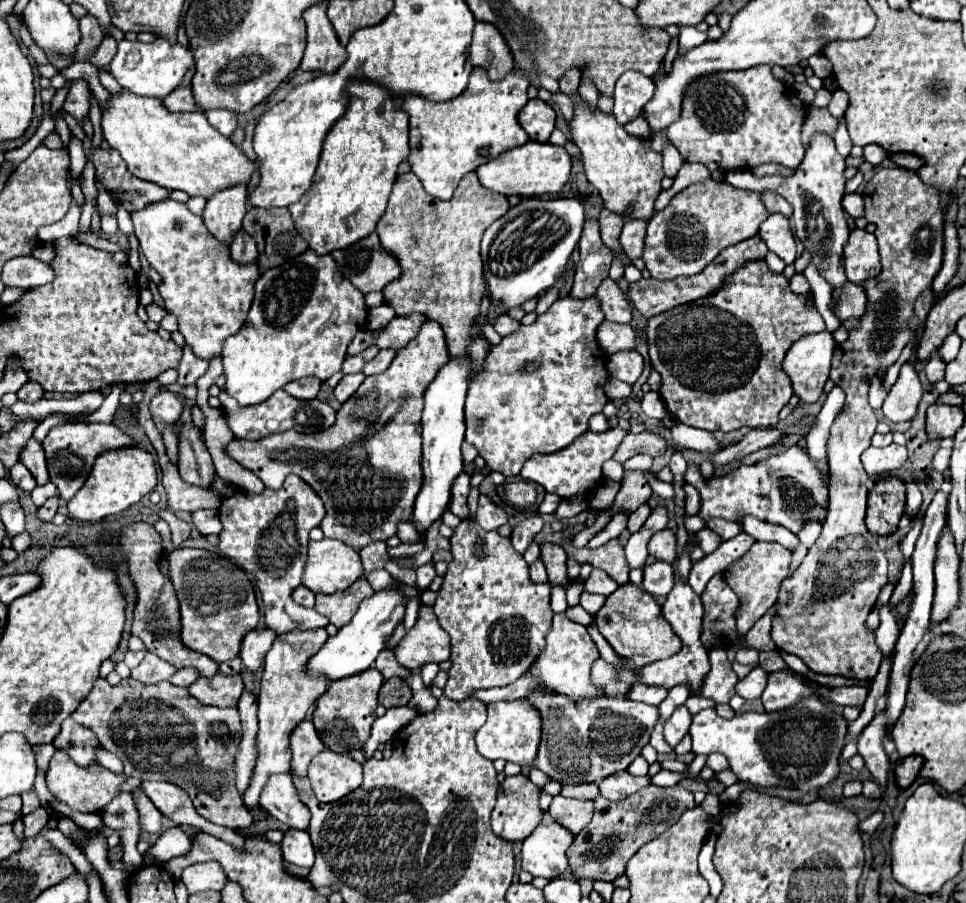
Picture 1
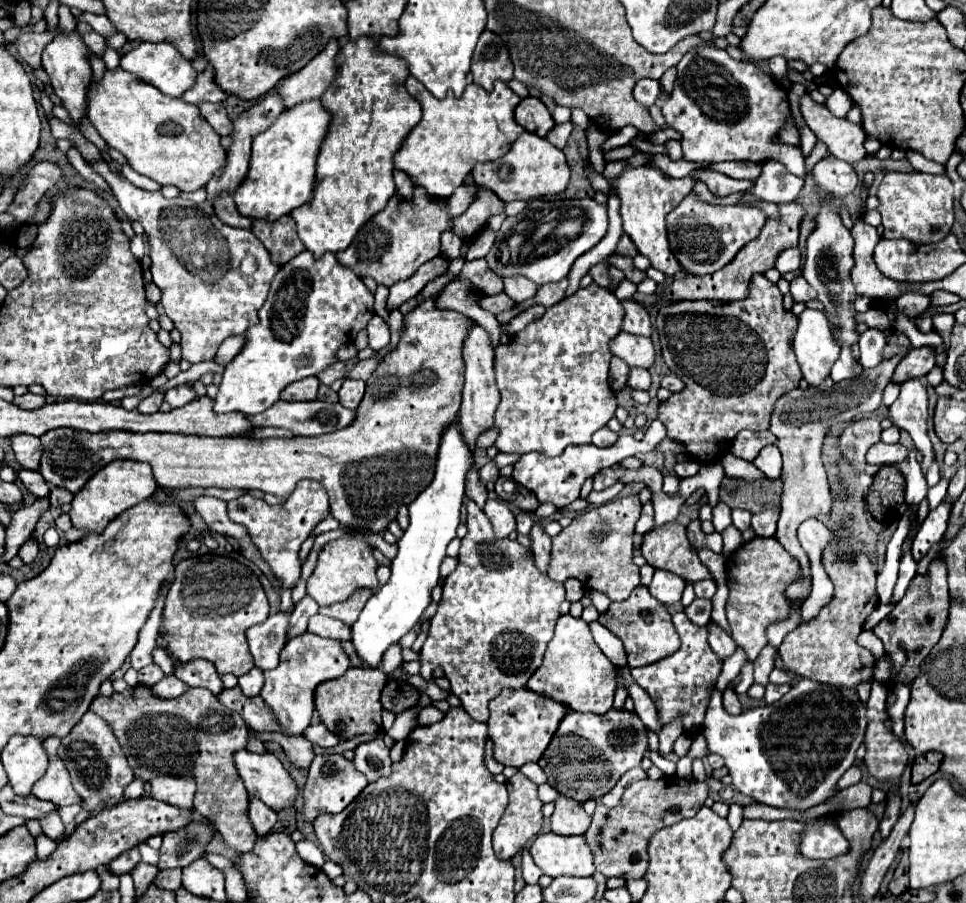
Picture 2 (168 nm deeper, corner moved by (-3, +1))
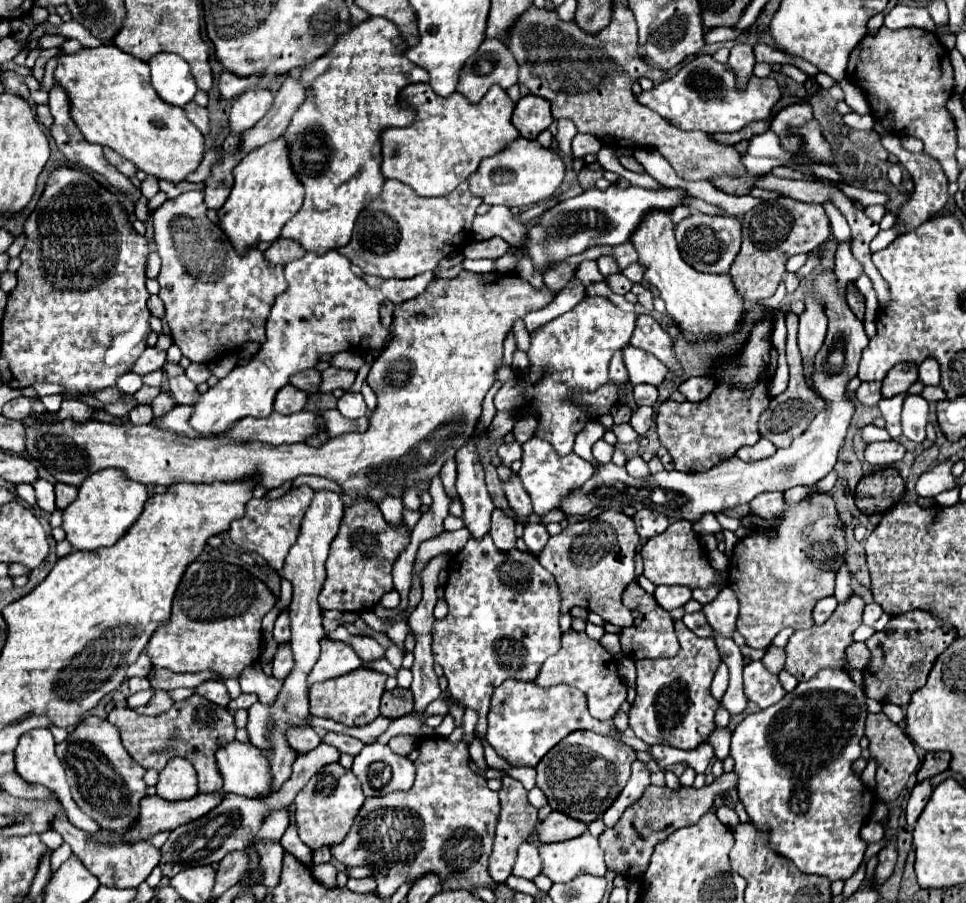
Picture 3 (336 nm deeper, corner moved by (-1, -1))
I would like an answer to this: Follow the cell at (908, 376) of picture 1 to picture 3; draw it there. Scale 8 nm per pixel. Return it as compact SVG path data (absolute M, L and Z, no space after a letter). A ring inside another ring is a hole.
M907 395L905 397L901 425L903 425L903 435L909 441L915 441L915 443L925 441L927 415L929 415L929 405L921 395Z

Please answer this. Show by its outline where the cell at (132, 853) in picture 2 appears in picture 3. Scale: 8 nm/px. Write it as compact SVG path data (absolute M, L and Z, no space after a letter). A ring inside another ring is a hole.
M65 817L57 819L53 823L53 829L61 833L63 841L73 849L73 853L89 867L91 873L97 875L101 885L107 885L107 887L139 887L149 877L149 873L157 867L157 863L161 859L161 851L155 849L151 845L151 841L147 841L147 843L111 843L111 847L103 847L103 843L95 843L95 839L91 839L91 833L75 829Z

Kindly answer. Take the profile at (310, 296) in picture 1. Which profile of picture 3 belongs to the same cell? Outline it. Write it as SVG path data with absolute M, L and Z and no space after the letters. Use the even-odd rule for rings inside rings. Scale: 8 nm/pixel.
M337 251L325 255L307 253L299 261L285 265L285 279L289 289L275 301L267 321L267 341L259 353L245 365L235 367L215 387L199 397L191 415L191 427L201 435L227 433L239 419L267 417L273 411L277 391L289 383L293 373L311 369L321 355L333 355L347 349L361 349L367 341L367 351L379 355L389 331L381 325L379 305L384 300L394 304L417 297L433 273L423 273L411 279L387 279L381 287L369 287L361 277L353 275L347 257Z

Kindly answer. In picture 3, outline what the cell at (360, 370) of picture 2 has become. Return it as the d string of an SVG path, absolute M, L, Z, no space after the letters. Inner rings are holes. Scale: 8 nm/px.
M327 367L323 371L323 385L319 387L319 393L331 393L335 389L349 389L353 385L353 381L355 381L355 373L353 371Z

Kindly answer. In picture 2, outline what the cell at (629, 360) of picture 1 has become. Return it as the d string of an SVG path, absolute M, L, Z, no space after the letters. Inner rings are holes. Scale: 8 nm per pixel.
M629 369L629 381L633 389L649 389L651 385L651 375L645 369Z

